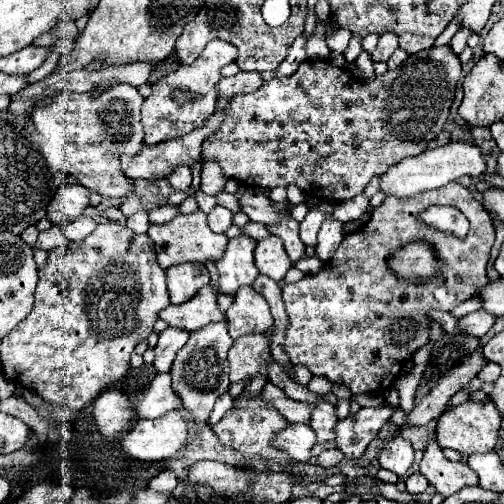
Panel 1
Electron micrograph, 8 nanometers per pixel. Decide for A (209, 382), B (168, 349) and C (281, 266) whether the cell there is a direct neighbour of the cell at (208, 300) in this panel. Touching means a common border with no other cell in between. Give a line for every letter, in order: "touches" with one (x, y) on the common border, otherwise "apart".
A: touches (206, 325)
B: touches (180, 328)
C: apart

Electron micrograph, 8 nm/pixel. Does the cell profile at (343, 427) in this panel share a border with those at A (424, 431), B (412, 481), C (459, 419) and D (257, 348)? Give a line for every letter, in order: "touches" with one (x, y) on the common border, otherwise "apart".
A: apart
B: apart
C: apart
D: apart

